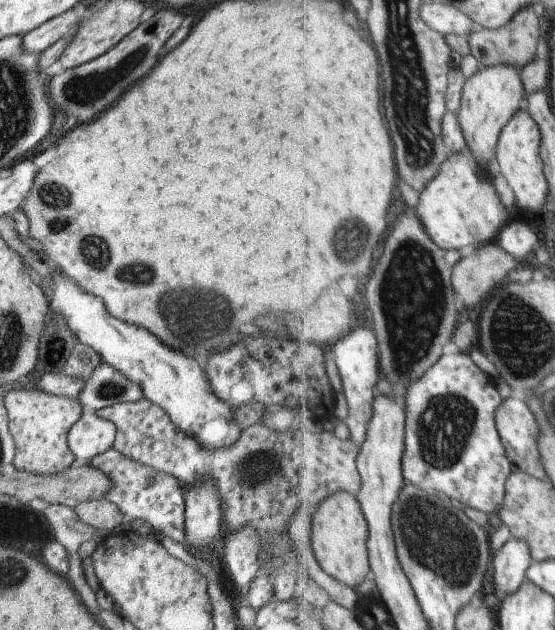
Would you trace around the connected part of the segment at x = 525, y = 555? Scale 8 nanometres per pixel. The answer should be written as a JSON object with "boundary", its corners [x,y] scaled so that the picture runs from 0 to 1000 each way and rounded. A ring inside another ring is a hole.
{"boundary":[[[921,852],[886,884],[890,898],[888,925],[895,948],[905,954],[910,944],[928,941],[964,892],[953,859]]]}

